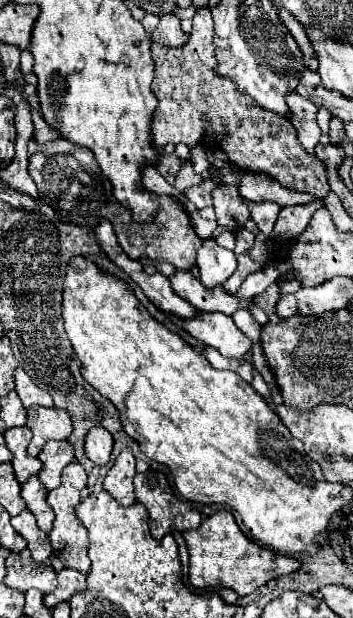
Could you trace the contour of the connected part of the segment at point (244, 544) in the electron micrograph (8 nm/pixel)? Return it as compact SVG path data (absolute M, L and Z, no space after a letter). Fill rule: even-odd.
M220 510L206 518L196 530L186 530L184 540L190 552L190 584L194 588L232 588L238 596L252 594L272 578L292 574L300 568L300 560L262 548L248 540L238 528L230 510Z

